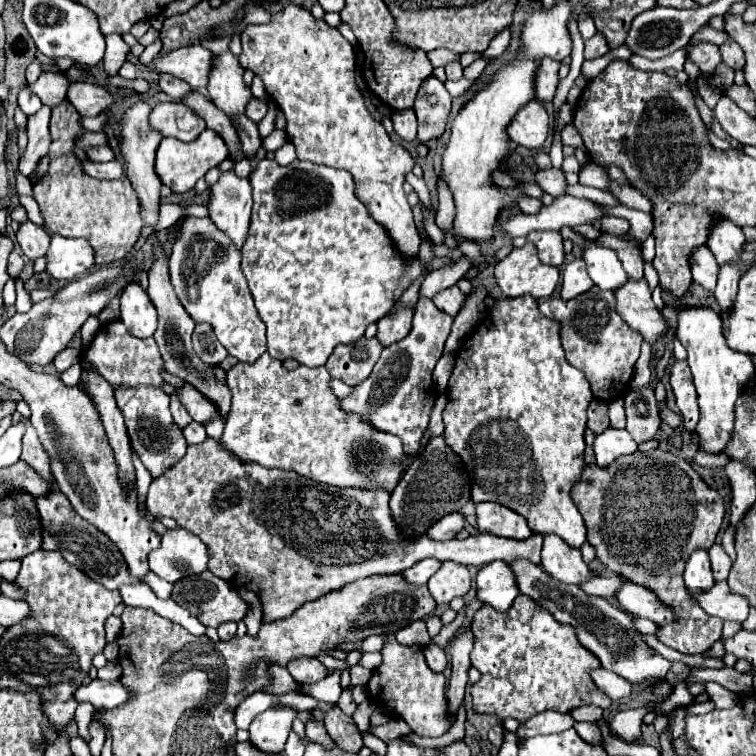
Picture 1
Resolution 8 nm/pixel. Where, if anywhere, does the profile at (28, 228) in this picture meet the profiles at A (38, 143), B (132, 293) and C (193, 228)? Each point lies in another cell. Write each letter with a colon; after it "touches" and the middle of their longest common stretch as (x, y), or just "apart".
A: apart
B: apart
C: apart

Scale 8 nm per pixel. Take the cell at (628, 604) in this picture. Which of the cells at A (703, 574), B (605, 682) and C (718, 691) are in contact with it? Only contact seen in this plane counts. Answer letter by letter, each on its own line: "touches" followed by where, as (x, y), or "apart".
A: apart
B: apart
C: apart

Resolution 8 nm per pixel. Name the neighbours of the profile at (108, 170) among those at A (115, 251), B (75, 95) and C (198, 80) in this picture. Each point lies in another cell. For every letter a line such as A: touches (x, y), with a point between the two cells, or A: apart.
A: touches (99, 178)
B: apart
C: apart

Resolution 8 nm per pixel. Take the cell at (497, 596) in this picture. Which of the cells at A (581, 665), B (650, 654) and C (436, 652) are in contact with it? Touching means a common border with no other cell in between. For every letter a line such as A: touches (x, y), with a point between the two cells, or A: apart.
A: touches (498, 609)
B: touches (515, 577)
C: apart

